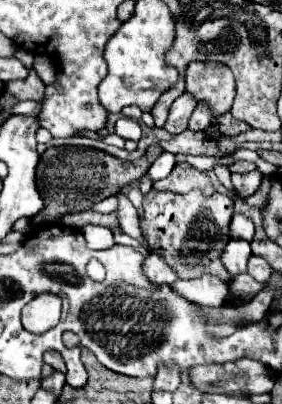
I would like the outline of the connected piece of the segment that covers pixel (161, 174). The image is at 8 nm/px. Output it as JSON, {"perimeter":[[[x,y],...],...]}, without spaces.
{"perimeter":[[[162,152],[162,154],[156,158],[156,162],[152,164],[152,168],[148,170],[148,176],[150,176],[152,180],[166,178],[166,176],[172,172],[174,166],[176,166],[176,156],[170,154],[170,152]]]}

